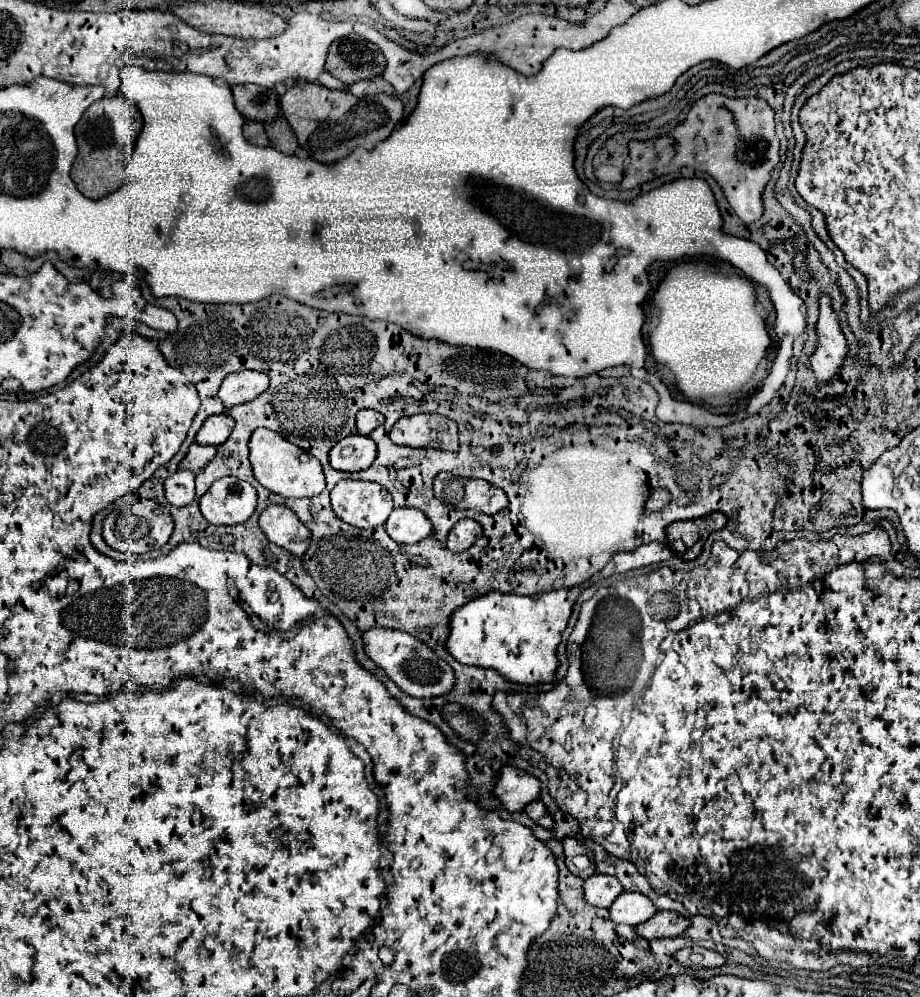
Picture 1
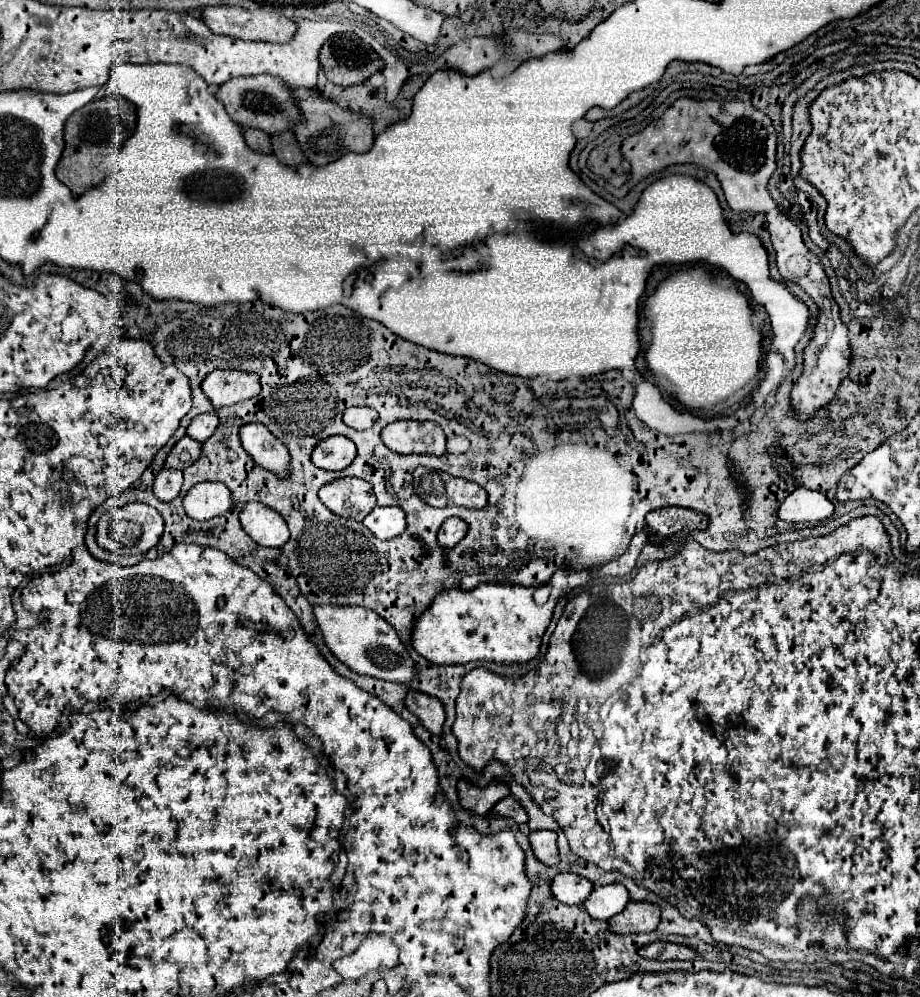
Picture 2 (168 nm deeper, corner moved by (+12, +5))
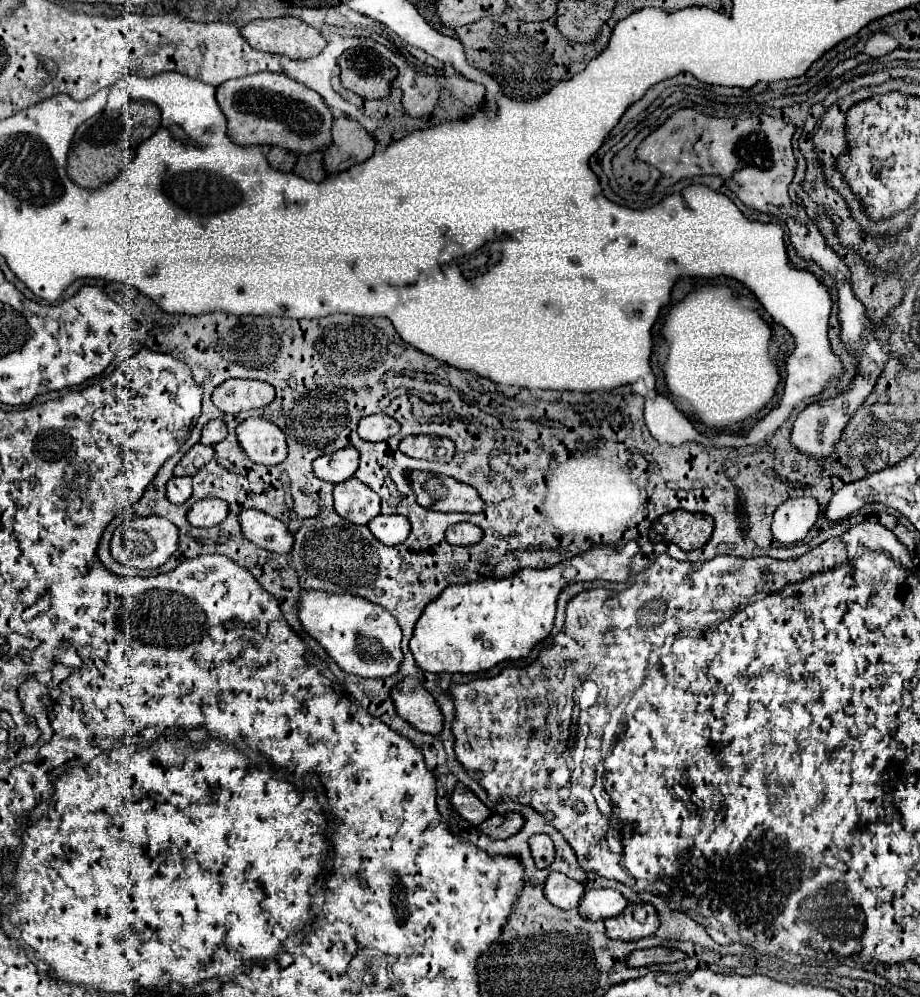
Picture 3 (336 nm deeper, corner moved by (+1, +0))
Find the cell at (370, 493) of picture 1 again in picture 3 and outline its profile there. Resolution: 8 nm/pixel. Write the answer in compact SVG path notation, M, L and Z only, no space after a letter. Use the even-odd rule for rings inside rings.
M349 478L333 488L335 512L353 522L353 524L369 524L379 512L379 496L357 478Z

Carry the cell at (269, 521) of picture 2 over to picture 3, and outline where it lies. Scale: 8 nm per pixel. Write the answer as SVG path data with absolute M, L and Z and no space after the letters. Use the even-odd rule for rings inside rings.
M243 510L239 514L239 524L243 536L263 550L287 554L293 548L293 534L289 528L261 510Z

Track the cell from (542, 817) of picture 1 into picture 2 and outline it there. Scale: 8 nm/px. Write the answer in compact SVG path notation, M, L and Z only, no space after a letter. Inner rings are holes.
M504 797L502 801L496 803L494 813L502 815L502 817L512 817L516 823L526 823L528 821L528 813L522 809L522 805L518 805L518 801L514 801L514 797Z

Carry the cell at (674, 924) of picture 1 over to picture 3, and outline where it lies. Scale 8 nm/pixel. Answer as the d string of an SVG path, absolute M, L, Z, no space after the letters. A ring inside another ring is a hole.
M627 904L627 908L617 914L617 918L607 918L605 924L605 932L609 938L617 938L617 940L637 940L637 938L645 938L651 936L657 926L659 926L659 916L655 912L655 908L651 904L643 904L647 916L643 922L633 918L633 908L635 904Z

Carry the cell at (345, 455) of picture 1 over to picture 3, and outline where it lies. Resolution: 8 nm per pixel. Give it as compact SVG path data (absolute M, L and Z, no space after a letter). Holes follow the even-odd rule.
M345 448L327 456L321 456L313 462L313 472L317 478L339 484L355 474L359 466L359 452L355 448Z

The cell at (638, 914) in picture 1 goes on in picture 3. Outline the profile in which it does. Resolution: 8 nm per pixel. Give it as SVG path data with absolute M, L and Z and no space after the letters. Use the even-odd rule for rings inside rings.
M587 890L583 894L581 906L577 908L581 918L587 920L605 920L623 912L629 902L617 890Z

